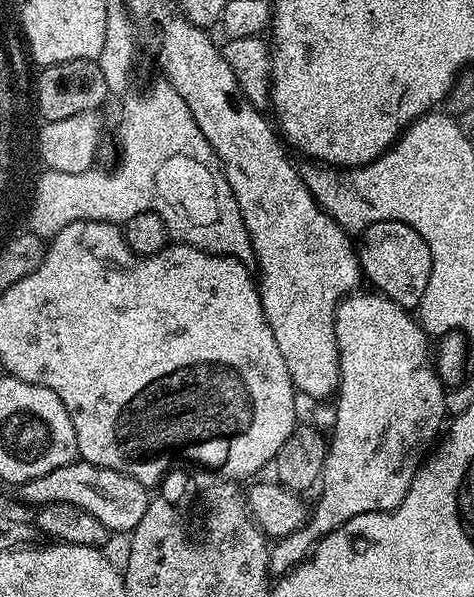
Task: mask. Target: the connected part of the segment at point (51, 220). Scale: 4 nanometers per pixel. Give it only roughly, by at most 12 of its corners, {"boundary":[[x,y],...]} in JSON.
{"boundary":[[176,88],[125,99],[111,174],[41,171],[29,233],[154,210],[249,263],[216,152]]}

